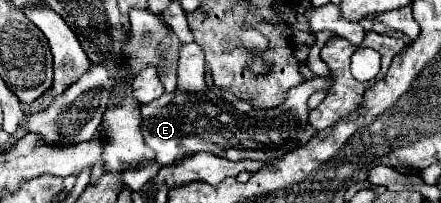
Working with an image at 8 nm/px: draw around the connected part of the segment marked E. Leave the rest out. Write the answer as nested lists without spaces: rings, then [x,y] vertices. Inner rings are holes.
[[[315,75],[313,79],[305,79],[301,85],[295,85],[285,93],[285,101],[277,107],[269,109],[249,109],[243,113],[237,111],[231,103],[227,107],[227,101],[221,97],[219,89],[213,91],[199,91],[199,93],[189,93],[189,91],[173,91],[173,93],[163,93],[159,99],[139,105],[141,113],[141,133],[145,145],[149,145],[155,151],[153,161],[145,161],[141,165],[129,167],[129,169],[141,169],[149,163],[161,163],[161,165],[171,165],[175,159],[181,159],[185,153],[199,153],[207,151],[217,157],[225,157],[231,161],[277,161],[291,149],[295,149],[305,133],[307,127],[307,115],[309,107],[307,101],[315,91],[327,91],[333,85],[333,75],[319,77]]]

